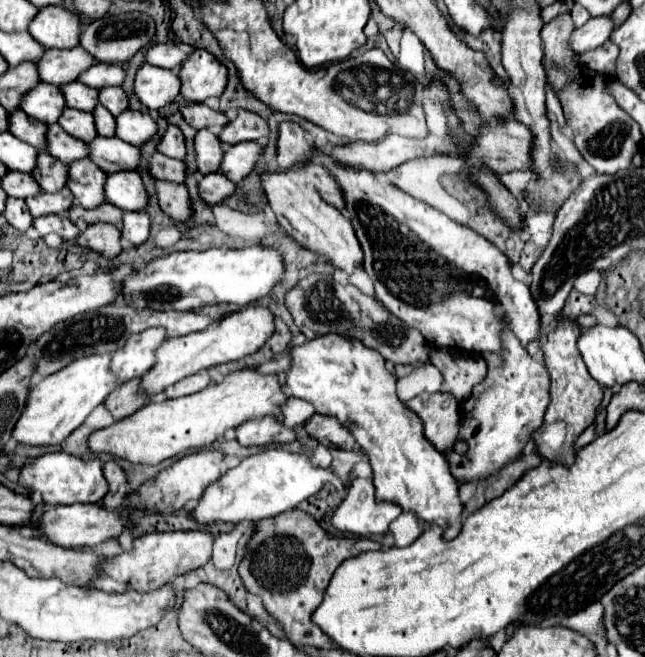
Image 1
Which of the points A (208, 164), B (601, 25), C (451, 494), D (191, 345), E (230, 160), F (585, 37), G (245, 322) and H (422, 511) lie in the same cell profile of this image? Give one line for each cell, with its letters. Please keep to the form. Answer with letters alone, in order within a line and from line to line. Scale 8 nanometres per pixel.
A
B F
C H
D G
E

